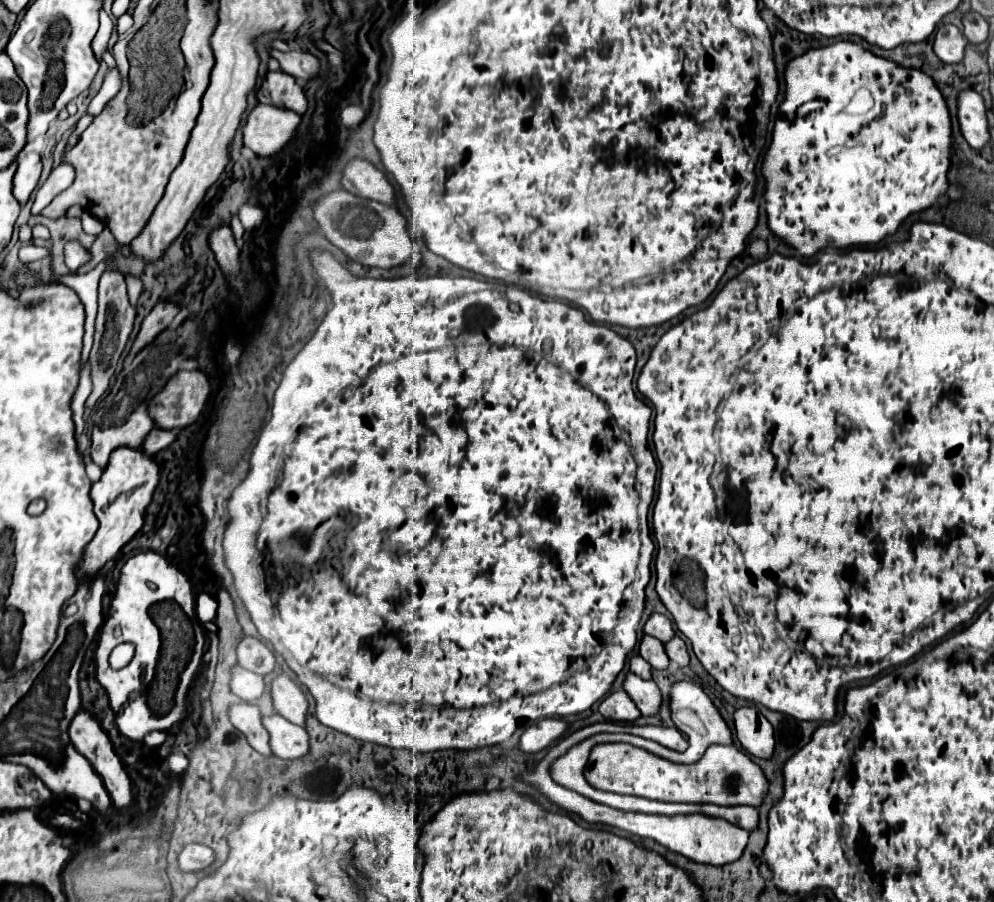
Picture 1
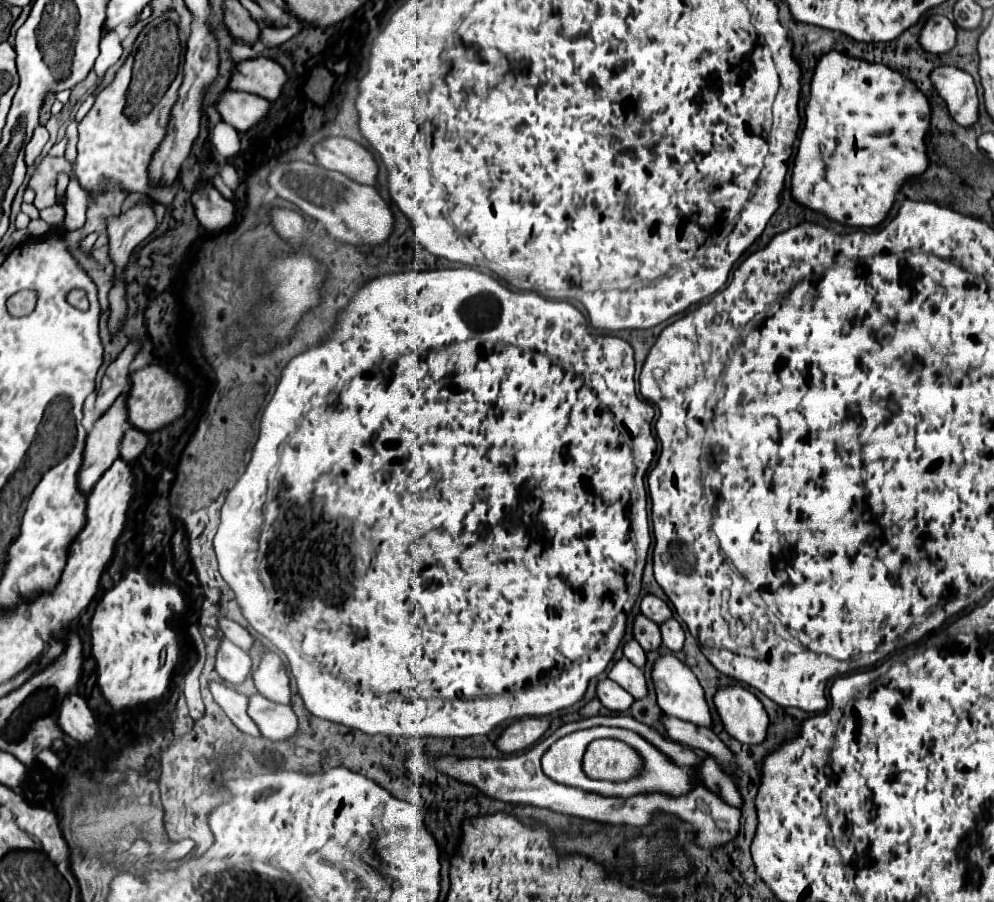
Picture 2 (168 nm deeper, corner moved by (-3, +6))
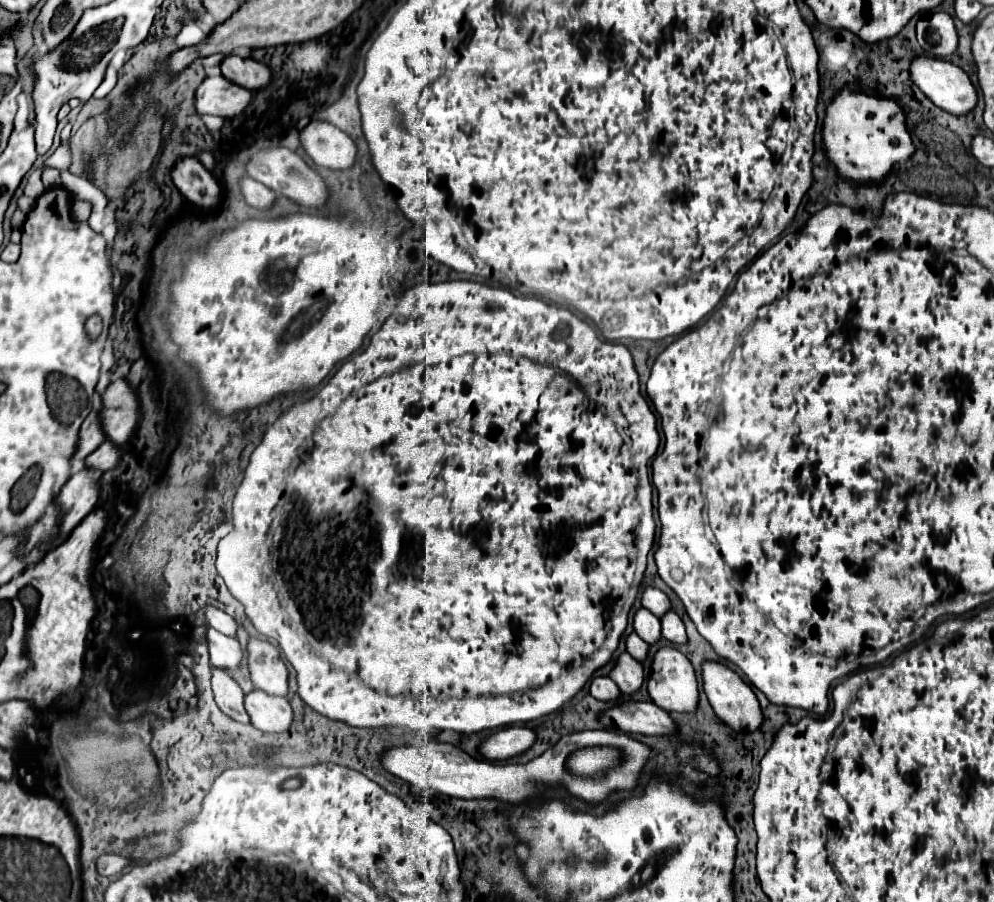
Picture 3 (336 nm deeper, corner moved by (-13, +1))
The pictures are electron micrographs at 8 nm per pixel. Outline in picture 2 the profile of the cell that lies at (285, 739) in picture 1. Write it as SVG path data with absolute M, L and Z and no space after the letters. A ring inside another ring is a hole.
M262 694L248 696L248 716L256 722L260 734L270 740L290 738L298 730L298 720L292 708L276 704Z

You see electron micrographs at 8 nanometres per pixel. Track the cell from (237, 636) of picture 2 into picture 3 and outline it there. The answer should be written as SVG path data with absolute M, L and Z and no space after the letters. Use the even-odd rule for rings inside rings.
M206 607L206 621L208 621L210 627L214 627L216 631L230 635L230 637L236 637L236 631L240 627L228 613L224 613L216 607Z

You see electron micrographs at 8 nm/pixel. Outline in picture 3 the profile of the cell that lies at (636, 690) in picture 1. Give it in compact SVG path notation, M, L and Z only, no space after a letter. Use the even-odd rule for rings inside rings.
M622 653L610 671L610 679L614 679L624 695L634 695L644 683L644 667L628 653Z

